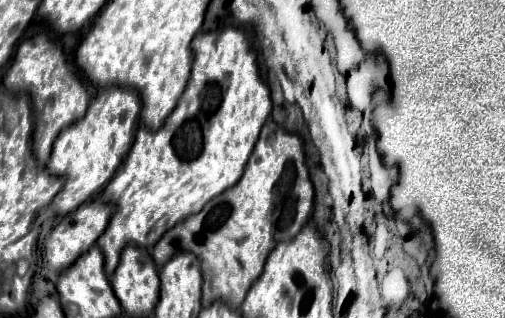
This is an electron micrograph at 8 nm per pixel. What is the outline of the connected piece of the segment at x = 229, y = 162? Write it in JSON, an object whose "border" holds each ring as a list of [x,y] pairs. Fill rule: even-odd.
{"border":[[[224,28],[206,34],[198,32],[192,40],[192,54],[192,76],[178,106],[172,110],[160,130],[150,132],[146,126],[138,128],[124,164],[104,188],[102,198],[108,204],[114,204],[110,224],[98,238],[98,246],[104,254],[104,272],[108,274],[108,278],[114,274],[118,266],[118,256],[124,246],[132,244],[142,250],[152,250],[152,246],[166,230],[170,230],[174,224],[188,218],[190,214],[200,212],[206,202],[210,202],[214,196],[222,194],[226,188],[234,186],[240,180],[248,156],[252,154],[252,148],[258,140],[258,134],[272,112],[270,90],[260,80],[256,56],[250,50],[250,42],[242,30]]]}

